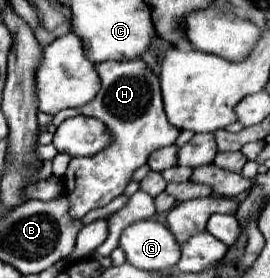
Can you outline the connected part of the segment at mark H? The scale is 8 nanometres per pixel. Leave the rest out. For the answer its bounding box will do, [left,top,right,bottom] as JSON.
[63,60,179,218]

